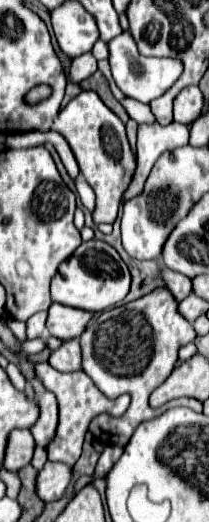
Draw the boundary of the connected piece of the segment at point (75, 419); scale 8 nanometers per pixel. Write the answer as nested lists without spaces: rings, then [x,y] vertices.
[[[40,362],[35,365],[35,371],[39,375],[39,379],[43,381],[43,385],[55,393],[57,403],[59,403],[59,423],[57,423],[57,431],[55,437],[51,439],[51,443],[47,445],[47,459],[49,461],[59,461],[65,463],[67,467],[73,467],[75,461],[81,455],[81,445],[83,445],[83,437],[87,433],[87,427],[91,423],[91,419],[99,413],[109,413],[117,415],[119,413],[119,404],[115,400],[108,399],[91,383],[91,379],[85,375],[85,371],[75,371],[75,373],[61,373],[55,371],[48,362]]]

